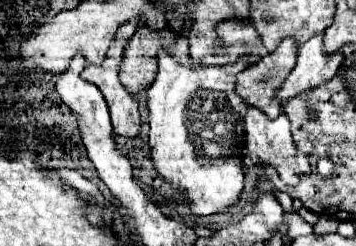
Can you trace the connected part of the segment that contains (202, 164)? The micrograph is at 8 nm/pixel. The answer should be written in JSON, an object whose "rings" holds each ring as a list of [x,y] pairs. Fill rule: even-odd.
{"rings":[[[227,18],[217,24],[217,42],[229,48],[243,44],[249,54],[239,56],[237,62],[225,66],[193,66],[179,64],[171,54],[159,50],[159,70],[149,86],[149,146],[151,158],[159,176],[171,182],[171,186],[185,190],[191,200],[191,214],[205,216],[215,212],[227,212],[239,200],[243,190],[243,148],[245,132],[243,118],[247,104],[237,96],[237,74],[261,60],[263,44],[249,18]]]}

